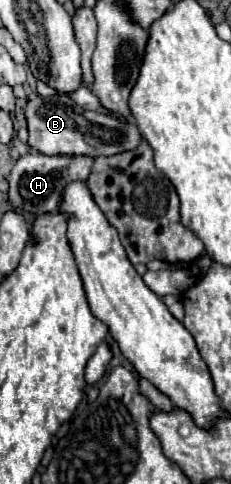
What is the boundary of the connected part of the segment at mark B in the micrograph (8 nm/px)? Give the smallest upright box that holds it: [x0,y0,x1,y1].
[26,96,142,156]

